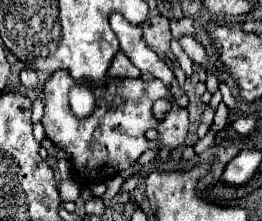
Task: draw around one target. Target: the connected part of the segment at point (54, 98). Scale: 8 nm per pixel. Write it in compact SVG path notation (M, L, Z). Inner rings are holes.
M53 72L43 84L43 96L45 96L45 114L43 114L43 128L45 136L61 150L65 150L71 158L71 164L77 172L77 176L83 180L81 186L95 184L97 180L111 178L119 172L125 172L131 164L139 160L139 156L149 150L149 148L165 148L169 146L171 150L185 144L187 138L187 128L189 128L189 118L187 110L181 108L171 90L161 84L161 80L151 80L143 82L141 78L129 80L129 78L105 78L105 88L95 88L95 98L97 98L97 110L89 118L77 118L71 114L69 108L69 84L73 84L73 78L69 72ZM165 98L173 106L169 114L165 116L163 122L157 122L153 118L153 102ZM153 128L159 132L157 140L147 140L143 134Z

